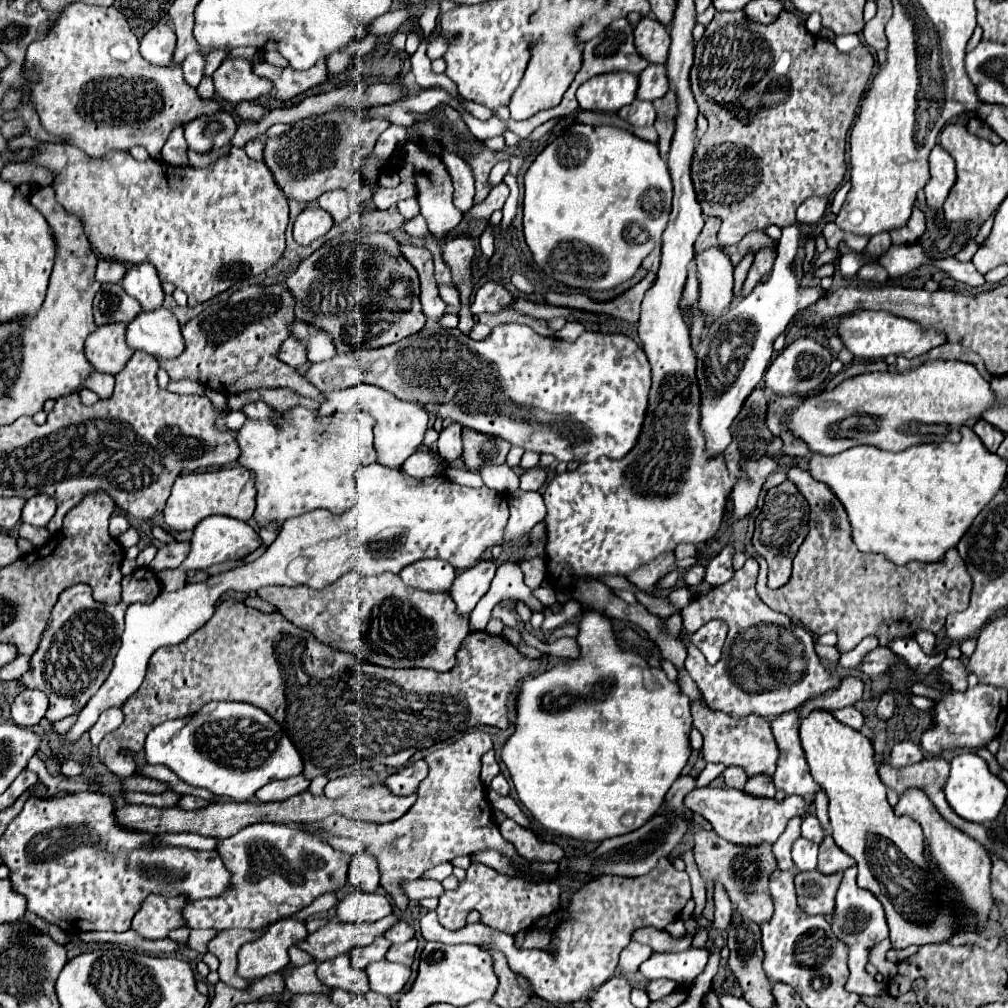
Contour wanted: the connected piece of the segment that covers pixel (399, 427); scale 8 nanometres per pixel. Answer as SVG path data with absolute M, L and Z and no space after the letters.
M356 385L352 389L342 389L338 393L324 395L324 403L320 405L318 413L330 415L334 412L362 411L376 419L374 425L374 447L376 447L376 463L392 469L400 469L404 459L408 455L414 455L420 451L424 433L428 427L428 413L418 403L406 403L400 401L394 395L388 395L388 391L382 391L374 385Z

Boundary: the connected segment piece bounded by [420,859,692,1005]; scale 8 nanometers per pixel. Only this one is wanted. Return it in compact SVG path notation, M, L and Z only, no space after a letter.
M660 859L658 867L642 877L604 875L600 879L594 879L574 893L574 899L564 911L566 921L554 933L556 955L552 957L546 951L519 949L512 936L494 933L480 923L472 923L456 933L448 931L438 923L434 911L428 911L420 919L420 931L426 941L476 943L476 945L488 943L496 947L506 955L510 969L530 983L534 995L552 1005L560 1005L574 1003L586 997L588 993L596 991L600 985L604 985L614 975L618 955L630 943L632 931L638 927L664 929L680 915L682 907L690 897L692 893L686 871L676 871L668 859Z

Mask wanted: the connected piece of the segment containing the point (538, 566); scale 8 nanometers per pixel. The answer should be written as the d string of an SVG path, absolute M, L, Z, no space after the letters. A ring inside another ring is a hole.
M536 557L536 559L530 559L530 561L524 561L520 565L522 573L524 573L524 583L534 591L540 587L542 579L546 577L546 571L544 571L544 559L542 557Z

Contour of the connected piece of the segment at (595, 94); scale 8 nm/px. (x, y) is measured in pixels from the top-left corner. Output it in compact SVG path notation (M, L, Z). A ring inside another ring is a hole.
M612 71L588 79L578 87L576 99L582 111L616 113L634 101L638 89L638 75L630 71Z

